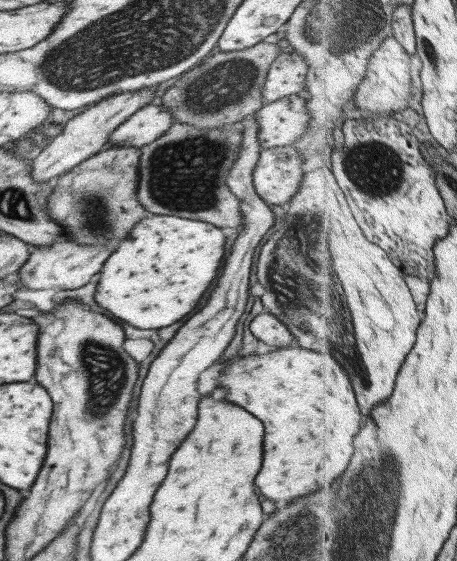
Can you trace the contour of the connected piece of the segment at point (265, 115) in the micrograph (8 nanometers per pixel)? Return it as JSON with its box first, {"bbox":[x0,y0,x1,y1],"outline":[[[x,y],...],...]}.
{"bbox":[254,95,309,149],"outline":[[[300,95],[263,104],[254,113],[259,146],[266,149],[293,146],[308,129],[309,115]]]}

